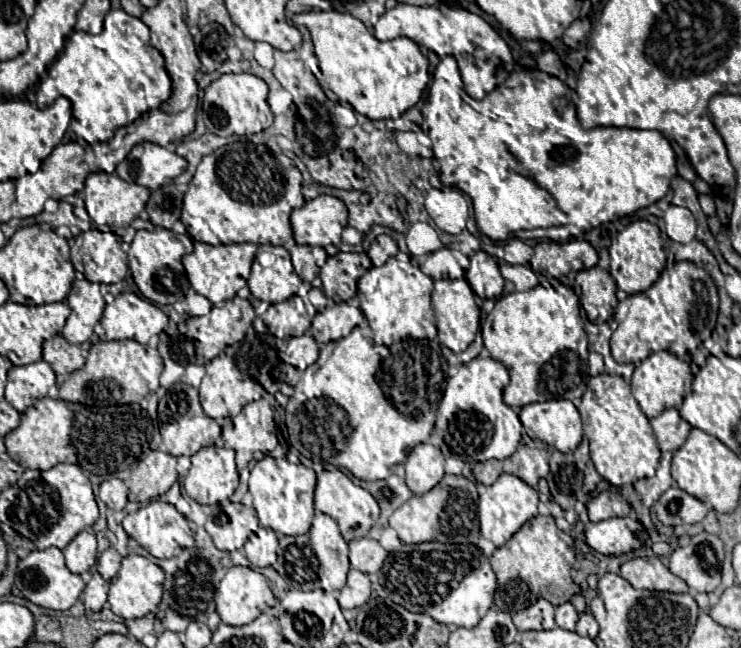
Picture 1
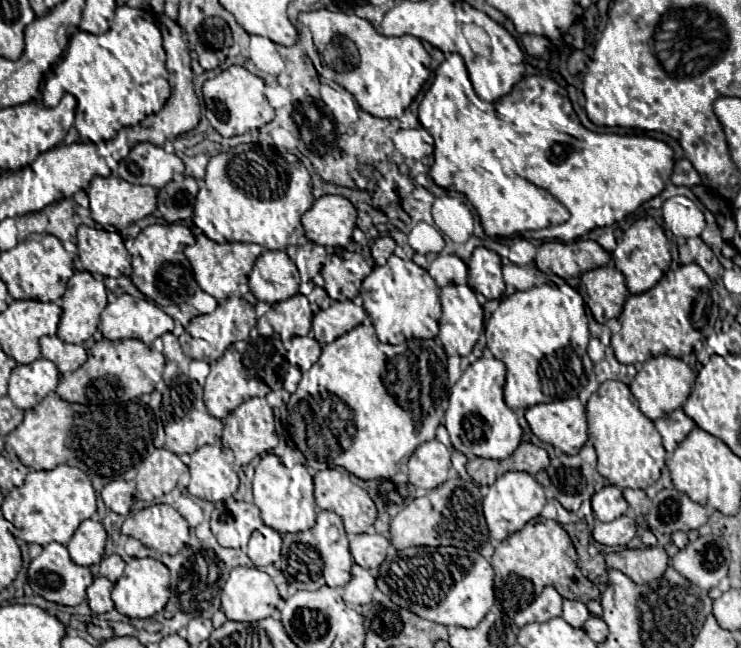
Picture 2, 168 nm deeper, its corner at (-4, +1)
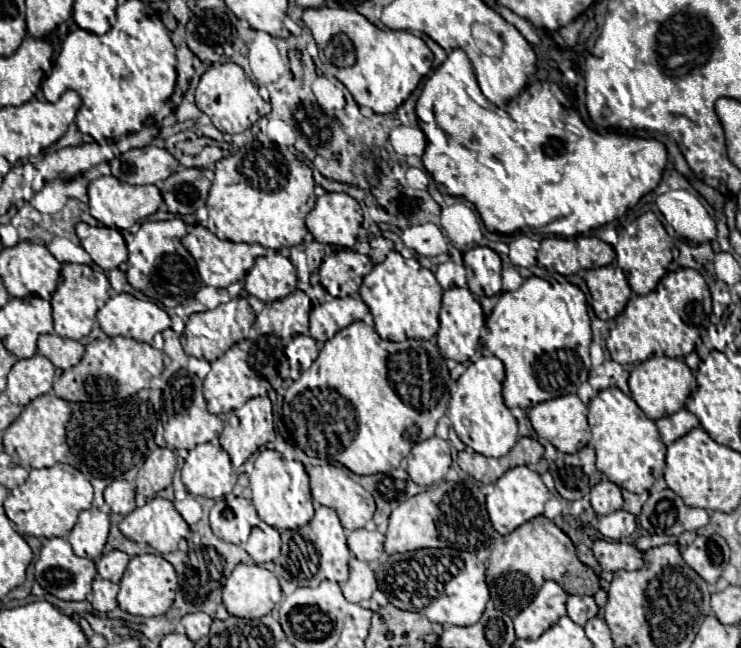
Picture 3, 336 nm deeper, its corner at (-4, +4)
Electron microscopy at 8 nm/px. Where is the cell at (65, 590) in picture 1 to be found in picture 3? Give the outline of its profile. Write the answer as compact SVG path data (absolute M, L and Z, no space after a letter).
M50 538L40 552L40 558L36 562L36 582L54 594L60 600L86 600L86 596L92 592L92 580L96 578L96 566L88 558L80 558L72 552L72 546L66 538Z

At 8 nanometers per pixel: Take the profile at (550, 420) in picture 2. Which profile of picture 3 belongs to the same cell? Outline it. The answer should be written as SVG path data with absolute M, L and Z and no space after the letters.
M566 394L542 404L536 404L534 408L528 410L528 418L532 422L532 428L540 438L546 438L556 450L566 452L566 454L578 454L590 440L590 428L586 420L588 408L582 404L582 400L576 394Z

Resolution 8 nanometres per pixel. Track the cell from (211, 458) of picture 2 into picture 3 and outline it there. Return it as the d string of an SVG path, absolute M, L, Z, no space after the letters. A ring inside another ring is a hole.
M206 442L198 444L194 450L180 449L174 452L181 464L182 482L192 496L222 498L232 492L236 484L236 472L230 456L220 446ZM184 451L187 456L182 458L179 454Z

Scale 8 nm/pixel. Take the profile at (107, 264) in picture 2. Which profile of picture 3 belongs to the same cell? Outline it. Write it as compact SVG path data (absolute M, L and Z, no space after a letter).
M78 222L76 234L82 242L82 248L92 256L92 260L102 270L118 268L128 260L126 242L118 230L106 226L88 226L84 222Z

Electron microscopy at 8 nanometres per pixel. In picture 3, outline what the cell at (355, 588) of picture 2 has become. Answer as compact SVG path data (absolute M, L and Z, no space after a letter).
M350 558L350 578L342 584L342 592L344 598L348 602L364 602L370 600L370 596L374 594L374 590L378 588L376 578L372 568L368 566L368 562L360 562L358 558Z

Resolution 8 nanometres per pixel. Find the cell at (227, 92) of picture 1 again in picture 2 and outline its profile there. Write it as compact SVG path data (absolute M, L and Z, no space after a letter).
M230 67L226 71L222 71L220 75L216 75L214 79L208 79L202 87L204 91L204 105L206 105L206 117L210 121L210 125L224 137L232 137L232 135L242 135L248 129L260 129L266 123L270 123L274 119L274 109L270 107L266 95L264 95L264 81L250 73L244 67Z

